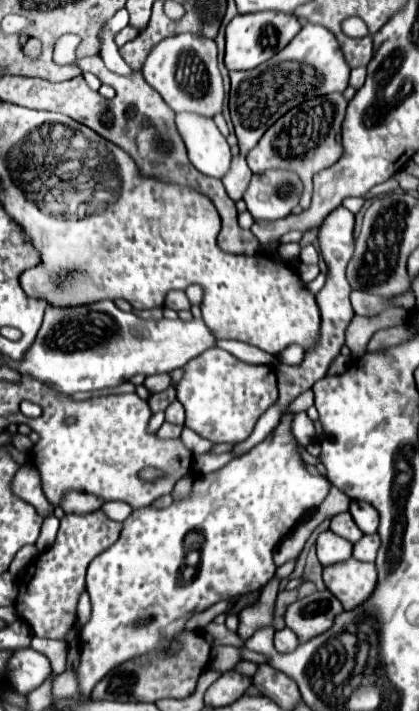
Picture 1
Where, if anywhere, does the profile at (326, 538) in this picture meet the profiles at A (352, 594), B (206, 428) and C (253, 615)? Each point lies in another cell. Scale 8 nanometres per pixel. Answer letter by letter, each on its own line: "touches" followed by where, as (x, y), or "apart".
A: touches (337, 562)
B: apart
C: apart

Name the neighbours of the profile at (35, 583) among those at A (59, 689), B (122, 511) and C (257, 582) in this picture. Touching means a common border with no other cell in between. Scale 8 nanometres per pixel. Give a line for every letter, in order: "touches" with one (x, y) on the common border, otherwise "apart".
A: apart
B: touches (108, 516)
C: touches (100, 553)

